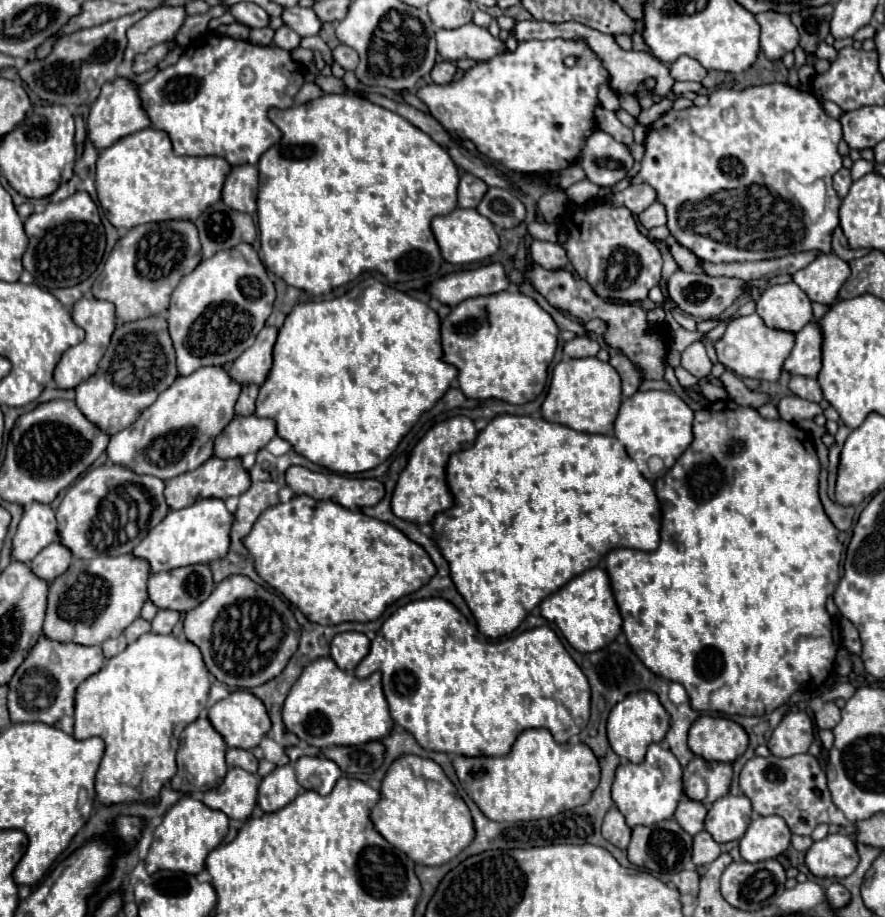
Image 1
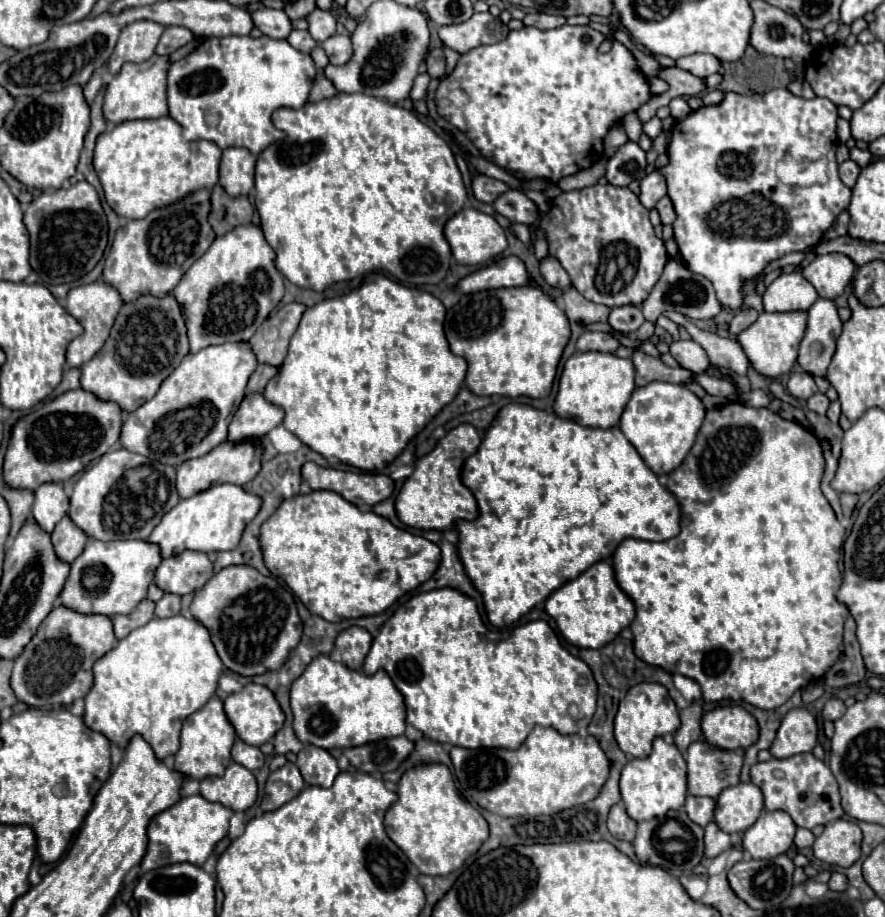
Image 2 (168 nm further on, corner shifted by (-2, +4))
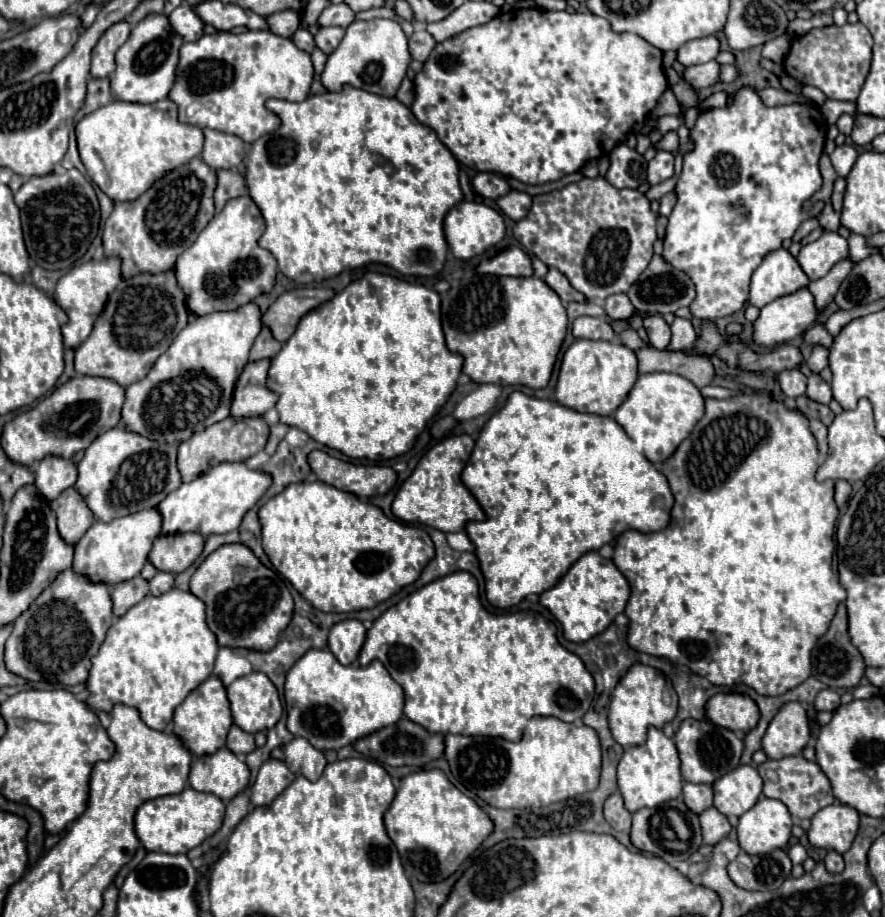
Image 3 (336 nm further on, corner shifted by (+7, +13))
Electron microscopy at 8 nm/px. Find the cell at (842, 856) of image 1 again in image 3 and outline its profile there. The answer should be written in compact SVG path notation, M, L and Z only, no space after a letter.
M826 806L818 810L812 818L808 830L808 840L816 848L836 850L844 854L856 836L858 830L858 812L850 806Z

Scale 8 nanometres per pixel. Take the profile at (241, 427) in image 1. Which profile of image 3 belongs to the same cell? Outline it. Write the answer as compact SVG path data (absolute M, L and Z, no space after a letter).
M258 360L258 362L246 364L234 388L230 416L260 418L278 402L278 394L266 388L268 366L270 366L270 360Z

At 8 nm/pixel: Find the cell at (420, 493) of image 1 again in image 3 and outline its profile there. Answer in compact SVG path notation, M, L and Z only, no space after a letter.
M448 436L432 450L428 450L420 458L412 474L402 482L392 502L394 516L398 516L402 522L424 524L424 526L438 528L442 532L460 532L464 524L470 520L486 520L484 510L460 480L460 472L472 448L474 448L472 438L466 440L464 436Z

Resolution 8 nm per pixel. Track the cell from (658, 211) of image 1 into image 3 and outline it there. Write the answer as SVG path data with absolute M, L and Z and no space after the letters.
M674 192L664 194L664 196L660 198L660 214L662 214L662 216L670 216L674 204L676 204L676 194L674 194Z

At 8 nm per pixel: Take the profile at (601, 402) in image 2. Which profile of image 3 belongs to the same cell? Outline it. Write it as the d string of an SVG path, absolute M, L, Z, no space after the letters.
M574 340L574 344L564 352L560 364L554 400L566 408L574 408L576 412L612 416L614 410L624 402L636 378L636 354L624 344L604 340Z

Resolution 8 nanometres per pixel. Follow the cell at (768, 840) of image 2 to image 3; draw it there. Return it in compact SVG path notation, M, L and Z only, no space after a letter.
M760 798L748 812L740 816L738 822L738 844L748 854L766 854L776 848L786 848L790 840L790 828L792 828L792 816L788 808L780 800L772 798Z

